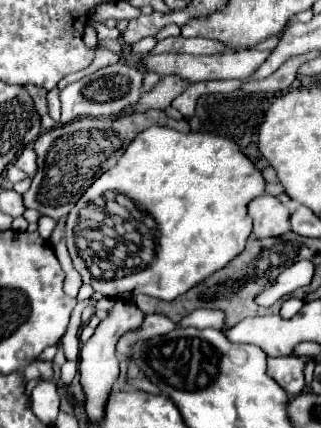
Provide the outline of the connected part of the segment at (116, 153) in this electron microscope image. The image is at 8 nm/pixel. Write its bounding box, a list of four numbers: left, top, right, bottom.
[23,111,189,219]

